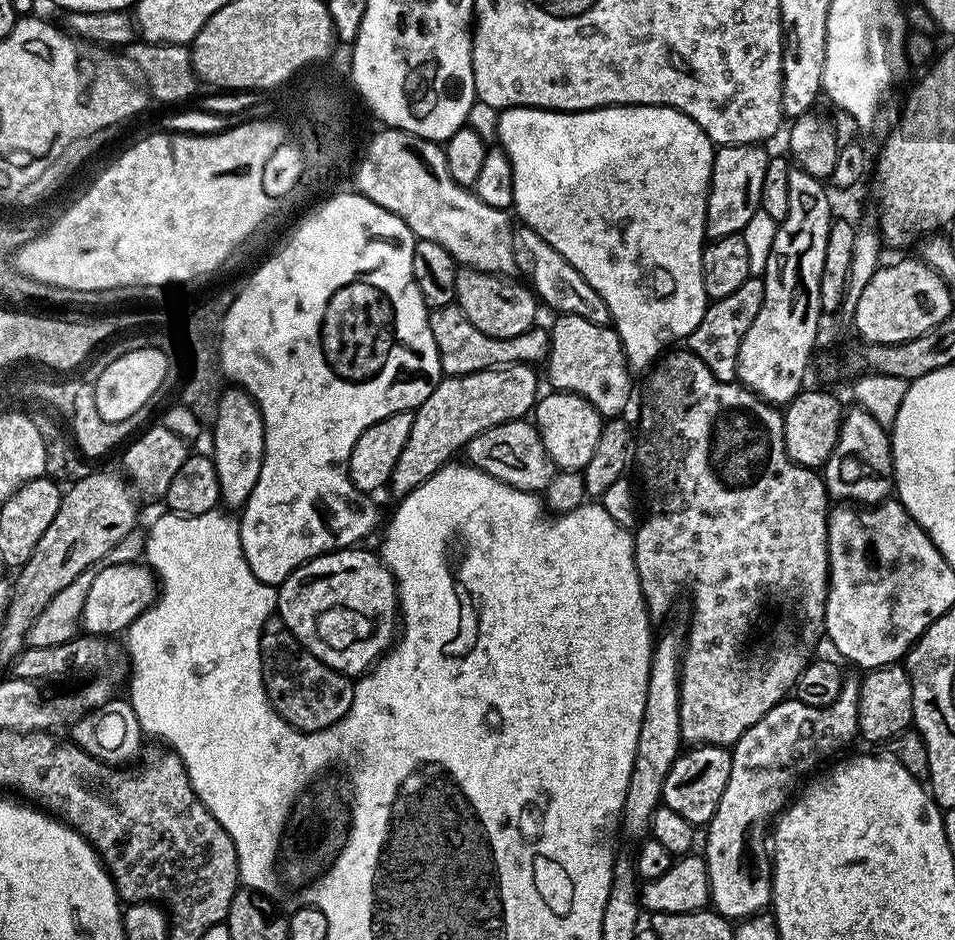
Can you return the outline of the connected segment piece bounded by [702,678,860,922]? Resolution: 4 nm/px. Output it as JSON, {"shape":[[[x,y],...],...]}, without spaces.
{"shape":[[[852,678],[845,679],[842,690],[838,694],[838,698],[830,706],[825,708],[815,708],[814,706],[806,706],[801,700],[795,698],[785,698],[779,704],[775,704],[758,722],[754,722],[754,726],[750,726],[750,730],[746,730],[746,734],[742,734],[742,738],[738,738],[736,744],[731,745],[732,765],[730,766],[730,782],[726,786],[726,790],[722,790],[722,802],[718,802],[718,810],[714,814],[714,818],[706,826],[708,837],[704,840],[704,849],[702,855],[708,863],[708,877],[710,878],[710,901],[711,907],[719,912],[721,916],[725,916],[728,920],[739,922],[747,920],[749,916],[759,916],[772,903],[772,862],[770,859],[769,849],[766,847],[766,837],[769,835],[769,825],[775,821],[776,817],[788,807],[793,799],[794,792],[791,788],[807,774],[811,768],[816,768],[823,762],[827,756],[832,756],[835,752],[840,752],[852,739],[857,739],[860,719],[858,718],[858,702],[860,701],[859,683]]]}

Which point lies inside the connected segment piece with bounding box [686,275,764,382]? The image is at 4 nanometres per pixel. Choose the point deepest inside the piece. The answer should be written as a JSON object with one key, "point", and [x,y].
{"point":[717,339]}

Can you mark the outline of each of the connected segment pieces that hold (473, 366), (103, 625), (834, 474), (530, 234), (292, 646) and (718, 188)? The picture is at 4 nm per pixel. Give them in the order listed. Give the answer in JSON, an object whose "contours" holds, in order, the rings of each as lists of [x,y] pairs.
{"contours":[[[[455,302],[431,309],[428,321],[430,334],[434,334],[434,346],[438,346],[440,371],[444,376],[474,374],[503,364],[536,366],[539,365],[539,360],[541,363],[548,359],[548,332],[540,329],[540,326],[534,326],[528,332],[518,334],[514,338],[490,338],[490,334],[482,334],[478,326],[471,324]]],[[[140,562],[126,564],[104,564],[96,572],[94,582],[90,586],[90,594],[86,596],[86,606],[82,617],[82,628],[85,633],[101,638],[111,637],[112,632],[123,633],[129,624],[134,623],[145,610],[152,605],[158,595],[158,580],[151,568]]],[[[852,406],[843,413],[838,442],[825,462],[822,475],[824,486],[833,501],[853,506],[882,504],[894,492],[892,478],[892,441],[887,427],[880,425],[862,407]]],[[[517,227],[512,233],[512,245],[516,267],[521,273],[524,271],[528,275],[527,283],[536,293],[541,305],[549,304],[553,313],[586,318],[586,322],[609,323],[608,307],[606,302],[602,302],[598,290],[594,290],[594,286],[590,286],[590,282],[586,282],[586,278],[582,278],[582,274],[578,274],[578,270],[574,270],[574,266],[570,266],[570,262],[566,262],[566,258],[562,258],[562,254],[550,247],[534,229]]],[[[269,618],[264,623],[264,630],[260,634],[260,665],[262,666],[264,689],[272,704],[272,709],[299,732],[317,732],[328,728],[334,722],[341,720],[354,702],[353,681],[343,672],[335,672],[314,654],[310,654],[310,650],[306,650],[302,646],[302,642],[298,642],[296,635],[279,618]]],[[[759,144],[720,146],[712,157],[712,181],[708,184],[708,209],[704,231],[708,240],[743,233],[746,222],[760,211],[762,177],[770,159],[767,147]]]]}

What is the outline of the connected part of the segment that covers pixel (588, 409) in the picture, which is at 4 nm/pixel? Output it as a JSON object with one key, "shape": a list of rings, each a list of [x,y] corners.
{"shape":[[[549,391],[541,395],[536,401],[534,409],[534,423],[540,437],[542,446],[546,446],[546,454],[555,462],[560,470],[582,470],[590,462],[594,454],[594,446],[598,442],[598,434],[602,427],[602,417],[586,398],[573,392]]]}

